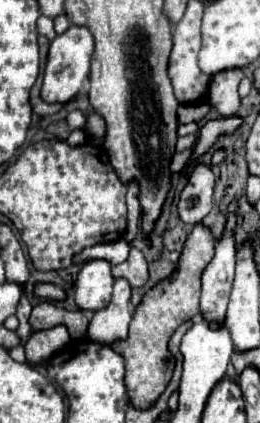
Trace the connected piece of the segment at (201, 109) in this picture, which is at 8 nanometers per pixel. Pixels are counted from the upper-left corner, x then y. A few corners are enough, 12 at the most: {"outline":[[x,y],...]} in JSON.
{"outline":[[209,104],[179,106],[179,124],[201,122]]}

